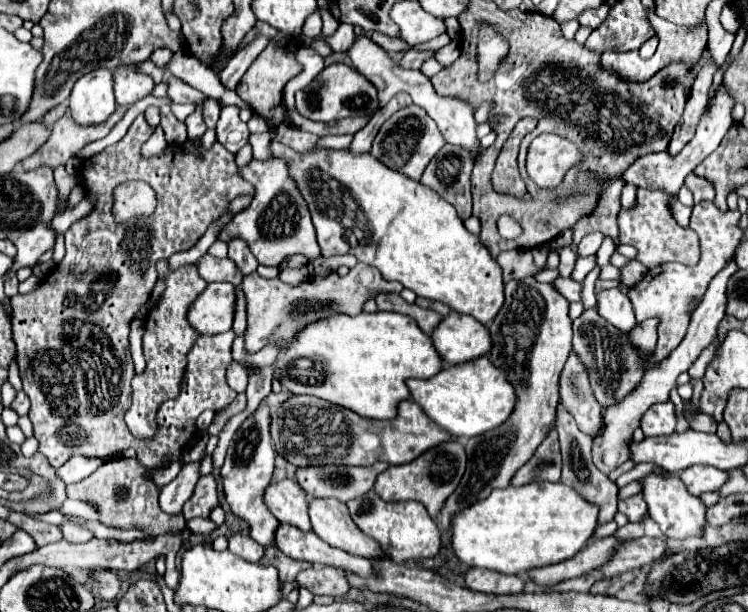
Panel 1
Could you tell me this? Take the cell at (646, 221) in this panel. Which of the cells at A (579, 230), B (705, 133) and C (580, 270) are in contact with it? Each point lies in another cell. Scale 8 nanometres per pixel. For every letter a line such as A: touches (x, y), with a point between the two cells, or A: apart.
A: touches (618, 227)
B: touches (646, 188)
C: apart

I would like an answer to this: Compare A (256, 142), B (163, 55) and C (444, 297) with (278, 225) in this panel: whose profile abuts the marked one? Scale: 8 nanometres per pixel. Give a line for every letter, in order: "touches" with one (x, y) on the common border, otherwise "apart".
A: touches (261, 159)
B: apart
C: touches (303, 198)

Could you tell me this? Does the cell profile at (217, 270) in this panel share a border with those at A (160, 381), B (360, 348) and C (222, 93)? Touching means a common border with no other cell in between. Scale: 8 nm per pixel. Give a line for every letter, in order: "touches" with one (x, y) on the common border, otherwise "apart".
A: touches (201, 275)
B: apart
C: apart

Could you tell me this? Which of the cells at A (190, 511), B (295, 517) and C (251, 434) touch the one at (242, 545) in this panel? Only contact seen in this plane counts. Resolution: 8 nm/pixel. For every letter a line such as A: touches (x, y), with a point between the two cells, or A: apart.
A: apart
B: apart
C: touches (255, 541)

